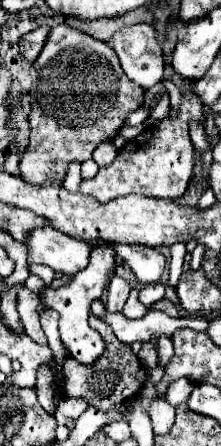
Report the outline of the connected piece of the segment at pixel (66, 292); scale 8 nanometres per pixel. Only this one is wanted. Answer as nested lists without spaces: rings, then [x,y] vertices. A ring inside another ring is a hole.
[[[102,245],[98,249],[92,249],[90,255],[90,263],[86,269],[82,269],[80,273],[76,273],[72,277],[70,283],[58,287],[58,289],[50,289],[46,287],[40,293],[40,299],[54,311],[60,313],[60,339],[64,343],[64,347],[68,349],[68,355],[72,355],[72,359],[76,359],[82,365],[90,365],[94,363],[98,357],[102,357],[102,353],[106,351],[106,343],[100,337],[98,331],[94,331],[88,325],[88,315],[90,315],[90,303],[100,299],[106,283],[108,283],[108,273],[114,269],[114,251],[108,245]]]

